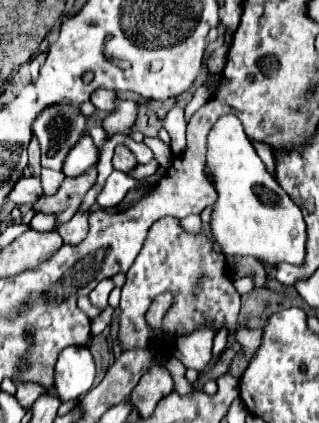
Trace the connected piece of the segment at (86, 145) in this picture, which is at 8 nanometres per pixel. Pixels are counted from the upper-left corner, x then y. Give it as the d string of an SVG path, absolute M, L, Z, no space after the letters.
M84 134L84 138L80 138L80 144L72 146L72 150L68 152L62 172L64 172L64 176L80 176L80 174L84 174L84 170L88 170L90 166L96 166L96 164L98 164L98 150L96 150L90 134Z

